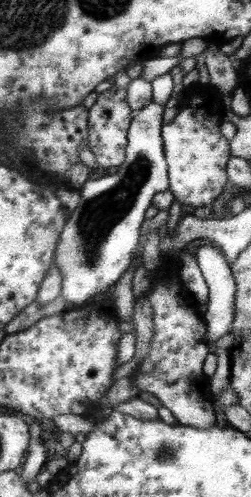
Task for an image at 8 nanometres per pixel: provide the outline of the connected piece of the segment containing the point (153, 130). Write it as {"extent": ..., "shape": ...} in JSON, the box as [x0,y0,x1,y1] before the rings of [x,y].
{"extent":[54,101,169,307],"shape":[[[152,101],[142,107],[138,114],[132,115],[126,137],[128,143],[125,162],[118,166],[118,170],[112,175],[87,179],[80,188],[79,205],[75,211],[67,213],[54,255],[55,265],[62,274],[61,295],[72,303],[73,307],[90,303],[90,299],[93,299],[94,295],[110,291],[122,273],[130,267],[130,264],[133,263],[132,255],[135,255],[139,249],[141,226],[145,220],[144,213],[151,206],[154,195],[169,189],[169,170],[161,137],[164,110],[164,105]]]}

